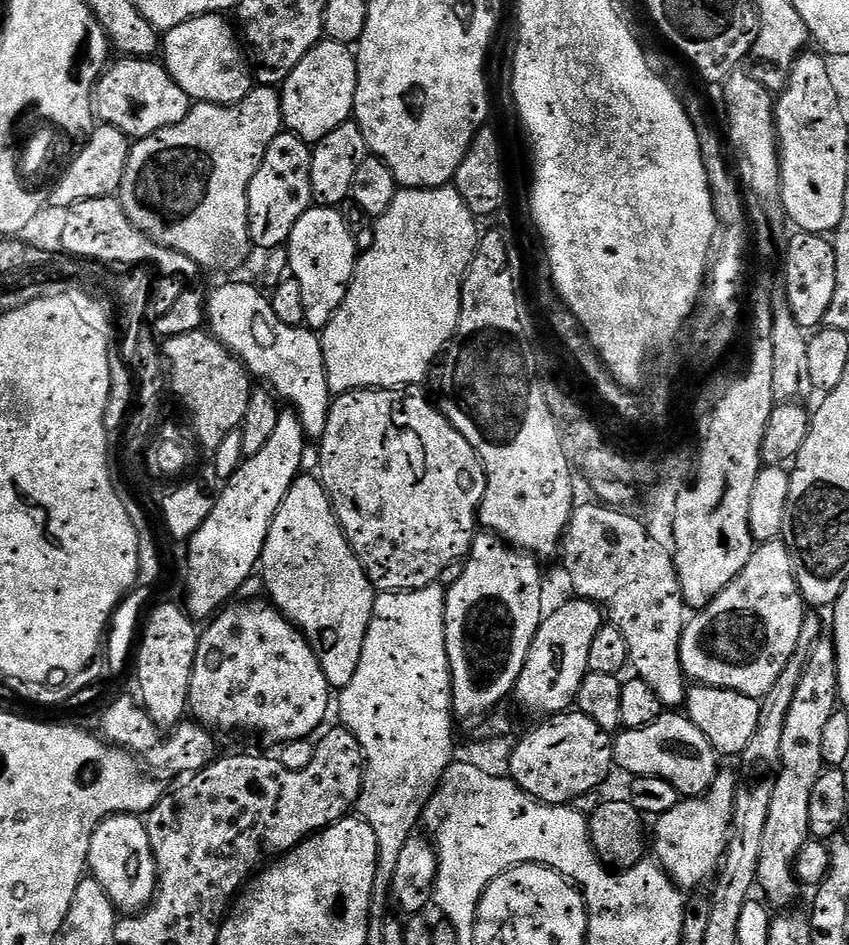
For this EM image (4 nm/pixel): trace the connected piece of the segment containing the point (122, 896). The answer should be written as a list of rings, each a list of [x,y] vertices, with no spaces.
[[[121,814],[107,816],[94,830],[94,838],[90,838],[90,854],[88,855],[90,876],[100,883],[103,895],[124,914],[139,914],[151,904],[156,897],[156,859],[150,846],[148,825],[139,815]]]

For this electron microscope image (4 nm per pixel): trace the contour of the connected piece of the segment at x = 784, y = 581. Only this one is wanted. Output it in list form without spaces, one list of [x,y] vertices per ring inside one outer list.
[[[783,539],[763,541],[752,553],[750,562],[742,570],[736,583],[726,586],[708,607],[701,608],[696,616],[684,625],[680,639],[680,661],[684,675],[696,684],[705,684],[715,688],[734,690],[750,698],[760,700],[782,678],[782,670],[790,662],[792,655],[800,648],[800,635],[806,615],[804,596],[796,581],[796,566],[793,553]]]

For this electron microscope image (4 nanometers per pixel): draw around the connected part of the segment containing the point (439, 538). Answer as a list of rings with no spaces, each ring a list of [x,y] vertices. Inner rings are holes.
[[[407,387],[366,388],[337,395],[328,410],[324,435],[318,440],[319,483],[368,581],[381,593],[429,588],[455,560],[467,557],[478,535],[480,503],[488,485],[474,446],[418,391]]]

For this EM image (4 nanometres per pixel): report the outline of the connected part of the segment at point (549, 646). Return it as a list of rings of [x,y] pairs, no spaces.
[[[571,598],[565,604],[560,604],[556,609],[549,611],[540,622],[540,629],[530,646],[530,654],[526,658],[526,666],[522,666],[522,674],[516,683],[515,699],[520,699],[520,704],[528,712],[540,716],[536,718],[551,718],[563,714],[577,703],[579,688],[589,673],[591,647],[595,636],[606,624],[606,616],[591,600]]]

